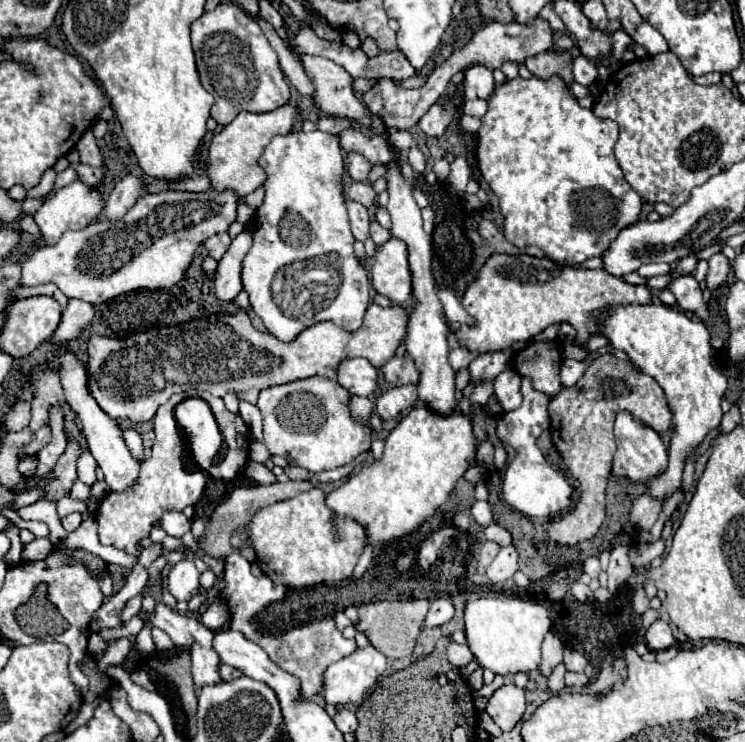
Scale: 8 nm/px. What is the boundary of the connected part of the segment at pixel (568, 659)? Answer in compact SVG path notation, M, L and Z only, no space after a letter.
M567 648L567 650L565 650L565 660L563 660L563 664L565 664L565 668L567 668L567 670L583 672L583 668L585 668L587 660L585 660L579 652L575 652L575 650Z

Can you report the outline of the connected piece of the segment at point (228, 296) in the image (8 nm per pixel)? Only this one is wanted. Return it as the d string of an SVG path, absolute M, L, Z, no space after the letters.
M241 232L233 238L229 250L217 264L215 274L215 294L219 300L233 300L241 290L241 264L243 256L247 256L253 240L249 232Z

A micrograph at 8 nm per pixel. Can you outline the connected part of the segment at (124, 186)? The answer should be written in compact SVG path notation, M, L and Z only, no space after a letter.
M127 174L121 182L115 184L107 206L105 206L105 216L109 220L121 220L125 216L125 212L137 202L139 194L141 194L141 178L135 174Z

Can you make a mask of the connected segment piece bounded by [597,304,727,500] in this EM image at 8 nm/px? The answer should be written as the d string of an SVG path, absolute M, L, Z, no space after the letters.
M611 304L599 316L599 334L609 340L615 350L625 350L629 358L649 376L653 376L669 398L673 412L673 432L669 444L669 466L663 474L651 480L647 492L663 500L681 486L685 456L703 442L703 438L721 422L721 398L727 380L711 364L709 330L703 322L689 320L681 310L665 304Z

